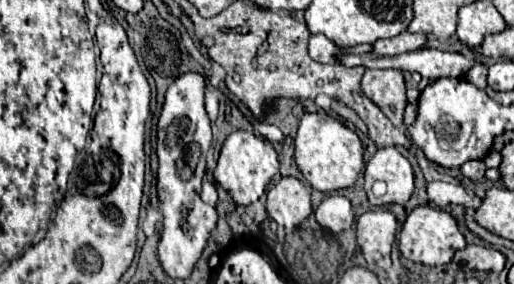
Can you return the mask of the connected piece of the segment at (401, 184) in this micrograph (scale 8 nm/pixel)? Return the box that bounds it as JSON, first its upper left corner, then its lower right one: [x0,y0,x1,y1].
[365,146,413,206]

